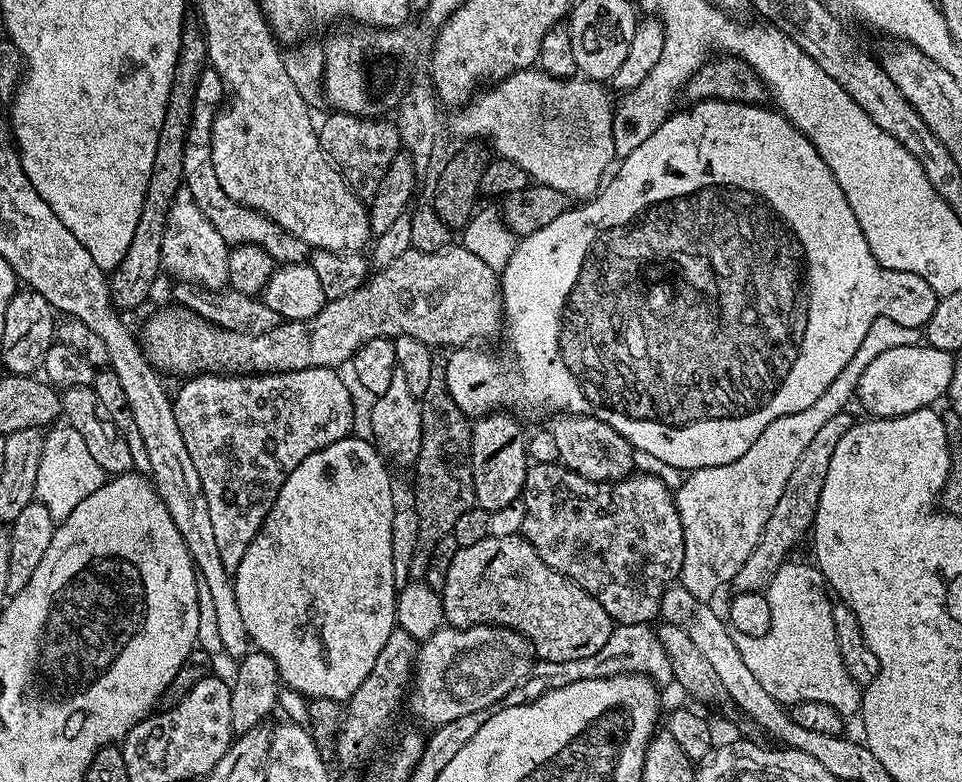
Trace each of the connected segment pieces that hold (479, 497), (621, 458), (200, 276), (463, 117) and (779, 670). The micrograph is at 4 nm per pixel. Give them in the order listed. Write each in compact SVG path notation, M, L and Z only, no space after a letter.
M497 410L479 417L471 425L474 494L476 504L487 513L496 512L521 499L530 467L524 428L512 415L511 411Z
M560 414L552 424L552 444L556 447L559 463L572 472L576 472L582 478L597 482L615 482L624 480L633 475L638 459L632 443L614 426L606 422L596 420L593 416L574 416L571 414Z
M188 191L176 193L176 201L168 215L162 238L163 271L176 276L177 281L185 284L197 284L200 288L219 290L228 284L228 253L230 245L214 230L214 225L206 219L206 214L198 210Z
M535 67L526 68L477 91L453 115L457 116L452 120L452 132L464 142L486 142L499 159L514 162L535 183L564 192L569 198L591 198L605 183L604 171L617 159L612 129L614 100L607 91L595 80L559 80Z
M785 562L766 589L770 606L770 630L757 640L751 640L749 636L736 636L737 648L746 660L750 674L758 678L758 686L762 686L766 694L770 694L781 704L791 706L798 702L826 702L826 706L834 706L834 710L838 710L846 718L855 717L860 711L862 688L854 682L854 678L810 678L810 670L798 670L798 660L842 660L842 654L838 650L838 638L834 634L833 601L828 600L830 592L825 585L824 575L811 563L792 563Z

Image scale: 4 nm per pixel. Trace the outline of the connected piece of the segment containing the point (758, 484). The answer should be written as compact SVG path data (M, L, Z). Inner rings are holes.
M878 318L869 328L863 329L862 335L855 341L850 362L846 362L846 370L842 370L842 374L826 386L814 406L806 406L806 410L798 410L798 414L774 418L774 422L758 434L754 446L750 446L742 458L726 462L726 466L695 469L689 480L681 482L680 489L677 487L674 492L684 535L679 583L690 594L708 602L723 584L731 585L734 574L742 570L742 562L750 558L750 550L758 546L758 538L762 538L766 521L770 519L778 498L782 498L782 490L786 490L786 482L798 458L802 458L802 450L806 450L825 422L830 422L834 414L845 411L848 403L853 403L858 378L862 378L866 366L870 366L870 362L886 350L919 344L921 340L921 329L902 326L894 322L894 318Z

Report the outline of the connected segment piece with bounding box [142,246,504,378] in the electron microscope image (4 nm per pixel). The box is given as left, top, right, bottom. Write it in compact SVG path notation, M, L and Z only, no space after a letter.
M449 246L443 248L440 252L419 252L417 248L412 247L408 252L402 254L400 258L394 259L392 264L379 269L375 274L371 275L367 279L367 282L352 293L348 293L337 300L327 301L324 308L318 310L318 314L314 314L314 318L286 320L281 322L278 326L274 326L274 330L266 330L266 334L258 334L257 336L254 334L238 334L237 332L226 330L225 328L219 328L216 324L211 324L210 321L204 320L198 314L191 312L188 308L183 308L181 306L164 308L161 312L154 313L144 324L144 336L142 332L144 355L147 356L153 368L164 374L166 374L166 372L173 372L174 375L180 376L179 378L191 378L197 374L263 374L266 372L310 370L311 368L339 369L341 367L340 364L347 365L349 361L351 361L352 355L355 354L363 344L370 342L370 338L409 336L410 338L418 338L418 342L422 342L429 346L439 346L444 350L455 350L471 345L473 342L484 342L480 340L488 340L491 336L498 335L499 332L501 335L502 329L504 328L504 298L500 290L500 276L494 270L490 270L490 266L486 266L486 262L482 262L482 258L476 257L475 254L470 254L470 250L466 250L462 246Z

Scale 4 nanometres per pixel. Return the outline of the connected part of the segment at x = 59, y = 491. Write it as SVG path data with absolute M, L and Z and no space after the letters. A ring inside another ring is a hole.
M56 426L45 435L42 462L38 462L36 500L46 506L46 510L50 510L52 520L59 522L70 518L70 514L74 514L74 506L78 506L78 502L86 502L86 498L90 498L94 490L104 485L105 479L102 466L98 466L98 461L91 456L90 449L86 446L82 434L78 434L78 430Z

